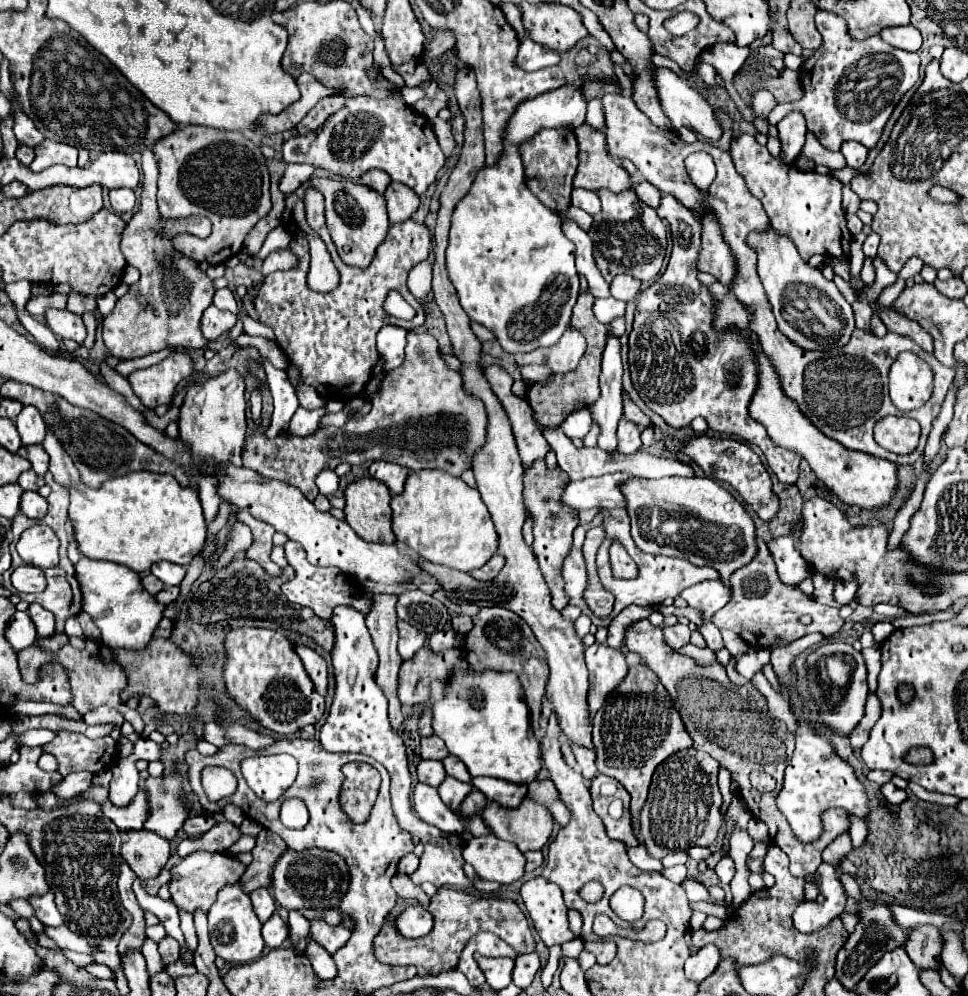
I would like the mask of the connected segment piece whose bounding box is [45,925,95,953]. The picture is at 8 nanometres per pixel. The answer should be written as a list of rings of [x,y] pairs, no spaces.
[[[45,925],[45,935],[49,939],[53,939],[61,949],[73,949],[73,951],[81,951],[81,953],[93,953],[95,949],[91,949],[91,945],[79,937],[77,933],[71,933],[65,925],[61,927],[47,927]]]

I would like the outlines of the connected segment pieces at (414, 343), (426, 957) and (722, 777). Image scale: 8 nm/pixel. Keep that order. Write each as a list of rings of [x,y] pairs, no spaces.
[[[411,331],[407,335],[407,347],[405,347],[405,361],[385,375],[381,393],[373,395],[371,399],[371,411],[363,417],[349,419],[343,427],[323,427],[307,437],[295,437],[295,435],[277,435],[275,439],[267,439],[263,431],[255,431],[253,435],[245,437],[243,445],[243,465],[253,467],[257,473],[261,473],[267,479],[279,479],[285,481],[313,501],[319,495],[319,489],[315,485],[317,473],[323,469],[335,469],[339,463],[355,463],[361,465],[363,461],[389,461],[403,465],[411,471],[419,469],[441,469],[455,477],[459,477],[465,469],[471,467],[471,457],[477,449],[481,449],[485,441],[485,429],[487,429],[487,413],[483,409],[483,403],[469,397],[463,391],[463,381],[459,371],[451,371],[445,361],[441,359],[441,351],[437,341],[429,333],[417,333]]]
[[[443,887],[428,906],[428,911],[433,915],[433,929],[429,935],[419,939],[405,939],[401,937],[393,925],[385,923],[383,929],[375,937],[375,959],[379,959],[385,965],[413,965],[417,967],[419,977],[425,975],[437,975],[441,971],[451,971],[457,967],[459,955],[465,947],[465,943],[481,933],[489,931],[507,941],[517,953],[533,953],[535,941],[529,929],[529,923],[521,909],[511,901],[503,897],[477,897],[471,893],[465,893],[461,889],[447,889]]]
[[[725,767],[719,769],[719,789],[721,789],[721,795],[723,795],[723,807],[721,809],[725,813],[729,803],[731,803],[731,799],[733,799],[733,793],[731,793],[731,773]]]

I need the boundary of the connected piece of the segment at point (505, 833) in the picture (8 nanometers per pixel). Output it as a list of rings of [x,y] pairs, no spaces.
[[[525,797],[523,803],[519,807],[515,807],[515,809],[507,809],[507,807],[501,807],[495,801],[489,801],[487,807],[479,813],[479,817],[485,821],[485,825],[489,827],[489,831],[495,837],[515,843],[521,853],[531,851],[531,849],[537,849],[537,851],[543,849],[549,843],[551,833],[553,833],[553,815],[549,813],[549,809],[545,805],[535,803],[529,797]]]

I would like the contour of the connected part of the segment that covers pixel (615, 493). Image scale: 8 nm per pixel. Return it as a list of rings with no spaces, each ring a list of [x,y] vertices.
[[[607,473],[603,477],[587,477],[579,481],[571,481],[565,489],[563,503],[573,509],[619,509],[625,507],[625,497],[619,489],[623,481],[631,479],[629,473]]]

